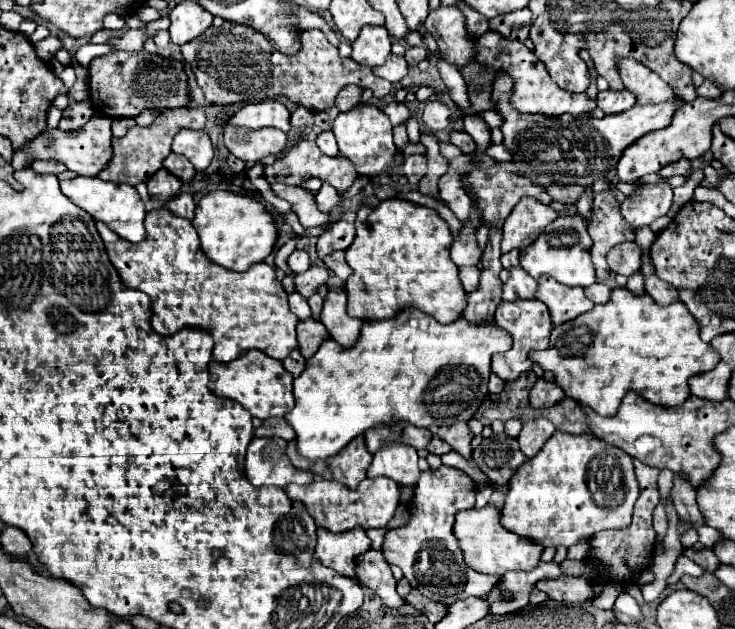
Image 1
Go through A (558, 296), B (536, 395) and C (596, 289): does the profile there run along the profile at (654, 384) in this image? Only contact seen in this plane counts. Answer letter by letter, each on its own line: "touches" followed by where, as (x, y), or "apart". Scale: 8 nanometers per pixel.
A: touches (575, 317)
B: touches (560, 388)
C: touches (607, 302)

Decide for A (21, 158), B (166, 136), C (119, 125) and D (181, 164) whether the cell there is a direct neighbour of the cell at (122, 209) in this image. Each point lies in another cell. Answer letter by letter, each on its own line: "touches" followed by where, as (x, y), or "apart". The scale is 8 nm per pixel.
A: touches (87, 176)
B: touches (115, 181)
C: apart
D: apart

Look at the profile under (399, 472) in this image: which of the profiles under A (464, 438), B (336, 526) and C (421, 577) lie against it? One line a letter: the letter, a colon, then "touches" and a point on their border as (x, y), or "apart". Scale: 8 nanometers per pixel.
A: apart
B: touches (385, 477)
C: touches (417, 478)

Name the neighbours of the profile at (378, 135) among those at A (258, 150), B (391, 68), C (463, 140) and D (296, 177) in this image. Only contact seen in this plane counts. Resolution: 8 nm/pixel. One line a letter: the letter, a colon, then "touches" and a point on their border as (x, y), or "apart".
A: apart
B: apart
C: apart
D: touches (351, 163)

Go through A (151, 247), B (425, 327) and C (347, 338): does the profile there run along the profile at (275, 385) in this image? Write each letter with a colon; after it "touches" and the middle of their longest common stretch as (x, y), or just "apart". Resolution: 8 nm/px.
A: touches (245, 353)
B: touches (293, 397)
C: apart

